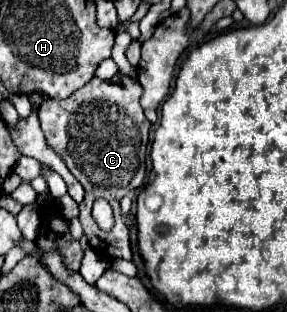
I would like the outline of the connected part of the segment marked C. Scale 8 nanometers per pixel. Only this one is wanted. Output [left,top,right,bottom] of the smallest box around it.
[40,74,152,258]

